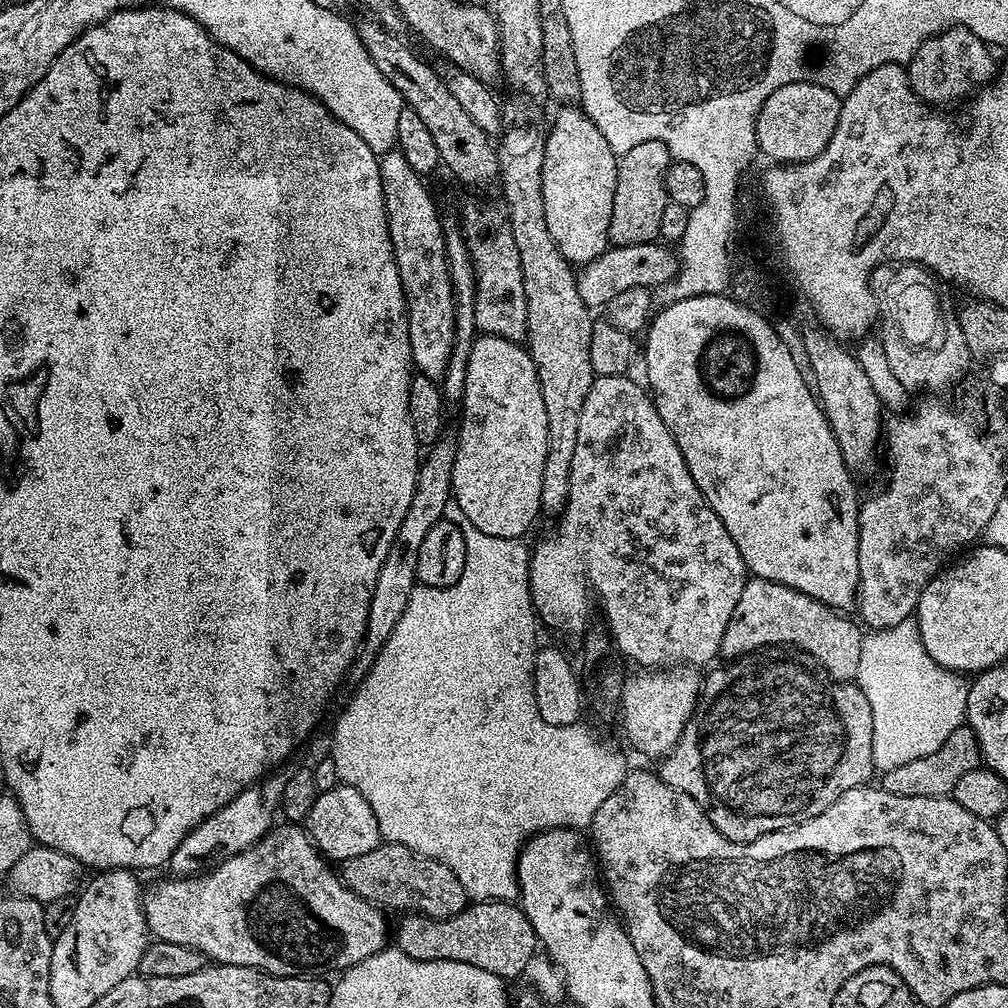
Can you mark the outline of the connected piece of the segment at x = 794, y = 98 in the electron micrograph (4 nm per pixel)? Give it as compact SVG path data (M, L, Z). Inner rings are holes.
M796 80L766 98L755 124L756 145L773 163L800 163L825 149L837 128L843 101L833 91L812 81Z

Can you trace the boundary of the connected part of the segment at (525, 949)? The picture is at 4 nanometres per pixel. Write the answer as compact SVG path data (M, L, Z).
M472 902L458 915L445 920L431 920L429 916L419 914L404 914L399 918L400 925L394 928L394 944L412 962L457 960L478 966L478 970L490 970L490 974L511 982L515 976L516 979L523 977L526 962L530 962L530 958L538 952L534 926L516 902Z

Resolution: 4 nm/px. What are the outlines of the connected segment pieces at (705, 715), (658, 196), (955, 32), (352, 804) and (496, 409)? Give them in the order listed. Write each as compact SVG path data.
M776 650L771 654L753 654L751 656L738 656L731 661L728 668L720 668L712 672L702 684L703 699L699 701L699 711L685 727L676 745L669 750L668 755L659 761L658 775L660 781L682 794L690 794L694 802L710 818L710 822L728 840L735 844L748 844L751 840L762 838L771 832L781 832L783 828L793 828L795 824L806 822L826 806L830 806L846 790L865 787L874 773L872 763L872 731L874 730L874 718L870 710L870 702L866 702L866 694L862 694L859 684L855 682L841 682L832 679L827 672L823 671L816 659L799 650L793 651L792 656L783 656L783 651Z
M657 140L638 142L638 146L623 149L616 165L614 214L610 214L608 231L608 239L615 247L651 244L659 237L662 210L670 202L664 185L669 163L668 147Z
M946 28L918 46L906 65L908 81L916 97L925 104L944 106L940 104L952 104L960 99L963 101L997 75L998 63L992 57L992 52L993 49L979 40L969 28Z
M342 783L317 795L314 806L310 806L310 814L302 824L320 855L332 862L358 858L358 854L366 854L382 842L378 818L374 818L370 802L366 802L358 790Z
M477 335L472 341L470 358L466 366L466 382L464 383L464 398L462 401L464 413L460 416L460 436L455 437L456 457L452 471L452 495L458 506L462 506L462 514L470 518L470 522L482 534L494 534L494 538L520 538L524 531L536 520L536 515L541 515L540 499L542 498L542 466L546 462L546 405L542 403L542 386L538 382L536 367L532 356L528 353L523 343L497 336Z

